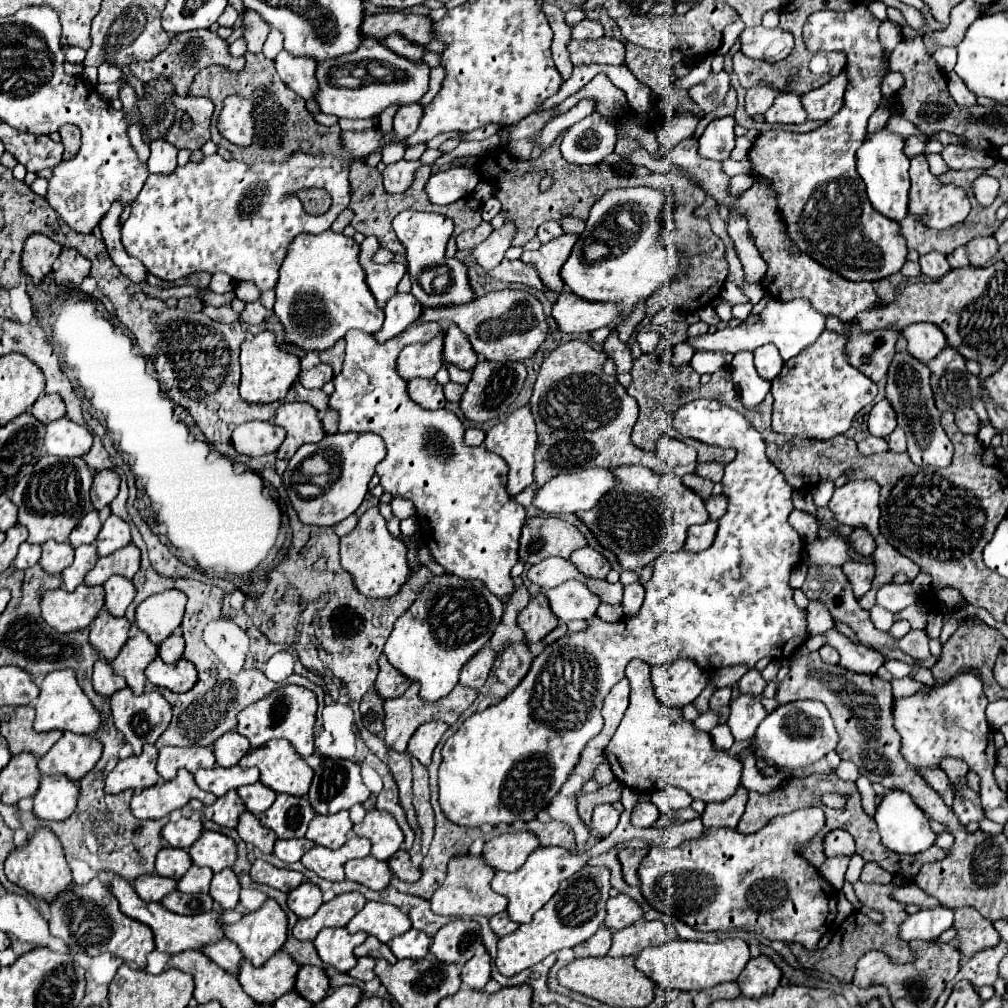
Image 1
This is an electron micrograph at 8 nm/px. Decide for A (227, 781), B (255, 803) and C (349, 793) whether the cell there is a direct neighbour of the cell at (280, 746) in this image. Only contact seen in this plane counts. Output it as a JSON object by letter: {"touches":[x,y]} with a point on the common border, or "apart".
{"A":{"touches":[252,766]},"B":{"touches":[268,787]},"C":{"touches":[311,782]}}

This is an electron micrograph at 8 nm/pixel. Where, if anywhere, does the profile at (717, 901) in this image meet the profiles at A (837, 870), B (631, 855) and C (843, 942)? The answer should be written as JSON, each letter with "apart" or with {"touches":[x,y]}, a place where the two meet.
{"A":{"touches":[825,880]},"B":{"touches":[638,867]},"C":{"touches":[803,946]}}

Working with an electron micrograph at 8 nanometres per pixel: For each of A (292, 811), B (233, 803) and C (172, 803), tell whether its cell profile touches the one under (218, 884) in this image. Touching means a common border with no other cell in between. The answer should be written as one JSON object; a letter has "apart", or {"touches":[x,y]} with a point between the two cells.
{"A":"apart","B":"apart","C":"apart"}

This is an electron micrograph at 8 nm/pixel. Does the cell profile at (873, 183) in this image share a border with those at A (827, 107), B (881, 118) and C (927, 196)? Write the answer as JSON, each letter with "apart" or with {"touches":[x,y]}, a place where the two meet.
{"A":"apart","B":{"touches":[877,129]},"C":{"touches":[909,186]}}

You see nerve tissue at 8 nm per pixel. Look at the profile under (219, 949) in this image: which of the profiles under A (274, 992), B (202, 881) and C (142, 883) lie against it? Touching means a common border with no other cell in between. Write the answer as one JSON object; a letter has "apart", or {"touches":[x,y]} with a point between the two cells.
{"A":{"touches":[238,965]},"B":"apart","C":"apart"}

